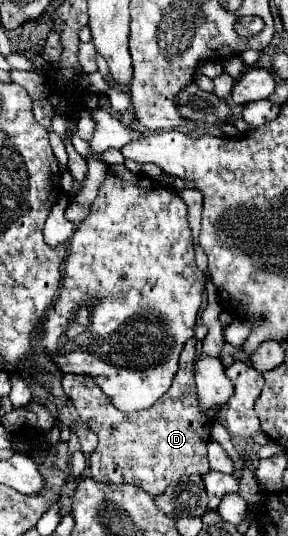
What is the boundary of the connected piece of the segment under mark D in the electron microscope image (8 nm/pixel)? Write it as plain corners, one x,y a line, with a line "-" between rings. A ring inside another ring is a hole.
191,338
180,354
180,366
170,391
166,391
152,407
132,415
116,411
110,399
100,391
100,387
96,387
94,379
88,379
88,375
64,375
64,393
72,399
84,425
98,435
98,447
90,457
92,479
110,485
130,483
156,497
184,475
204,475
210,471
206,459
206,439
210,439
210,427
216,413
212,411
204,415
196,407
194,359
196,340

